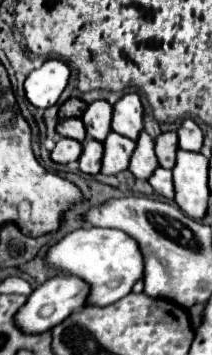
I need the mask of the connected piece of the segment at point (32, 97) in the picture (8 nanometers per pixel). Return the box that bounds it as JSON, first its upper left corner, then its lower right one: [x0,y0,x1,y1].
[25,60,69,110]

